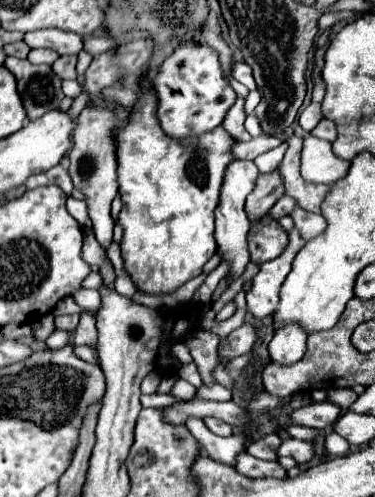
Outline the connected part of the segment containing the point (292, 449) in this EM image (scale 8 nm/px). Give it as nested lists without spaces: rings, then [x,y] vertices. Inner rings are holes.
[[[288,439],[288,441],[282,441],[278,455],[280,457],[292,457],[298,465],[302,465],[302,463],[312,461],[314,445],[306,443],[306,441],[298,441],[298,439]]]

